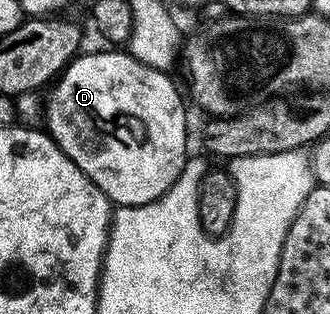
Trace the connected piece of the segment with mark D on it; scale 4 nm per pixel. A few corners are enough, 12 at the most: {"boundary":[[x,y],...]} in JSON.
{"boundary":[[78,55],[43,105],[53,142],[114,206],[182,180],[166,70]]}

